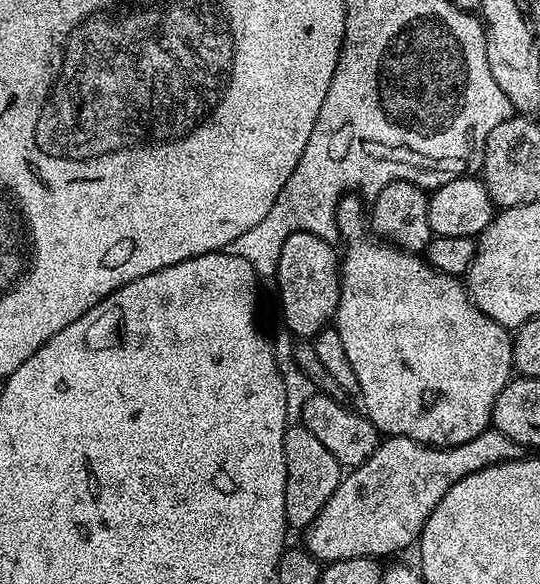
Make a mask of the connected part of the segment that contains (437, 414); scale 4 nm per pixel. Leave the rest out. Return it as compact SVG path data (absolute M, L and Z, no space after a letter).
M345 194L336 208L339 235L356 241L342 256L340 297L334 321L338 338L342 338L342 350L346 350L346 358L350 358L354 374L358 374L358 396L364 399L363 411L385 437L405 436L419 444L441 448L470 442L470 438L478 438L478 434L490 427L494 402L513 379L513 333L478 310L467 287L457 277L435 268L423 255L406 252L379 239L360 240L364 224L366 228L363 202L359 195Z

